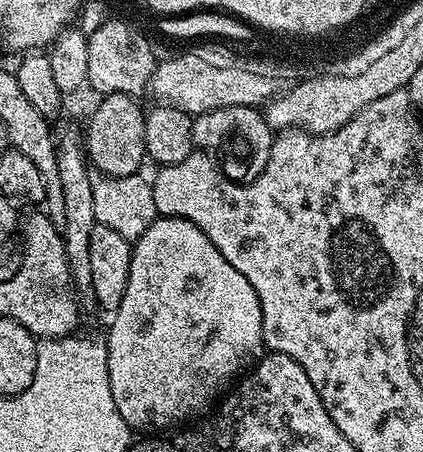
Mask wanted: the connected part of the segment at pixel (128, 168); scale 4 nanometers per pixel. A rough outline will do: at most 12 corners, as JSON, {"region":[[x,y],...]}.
{"region":[[126,94],[97,99],[82,132],[102,176],[146,164],[145,109]]}

